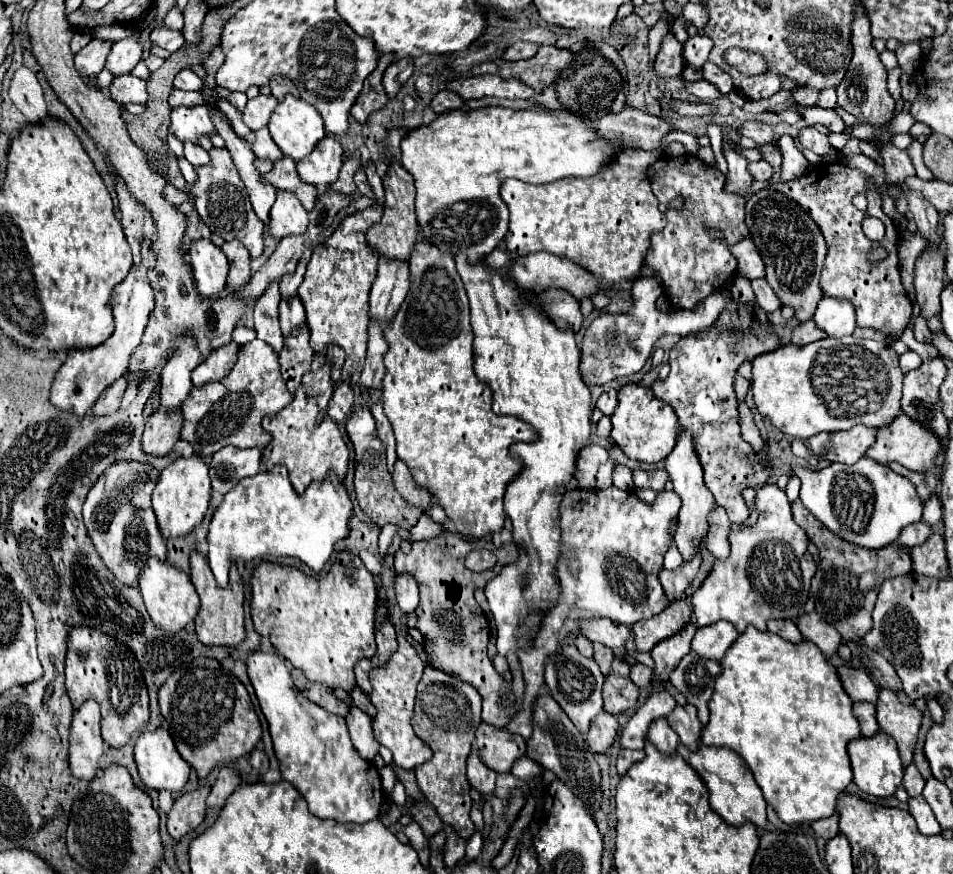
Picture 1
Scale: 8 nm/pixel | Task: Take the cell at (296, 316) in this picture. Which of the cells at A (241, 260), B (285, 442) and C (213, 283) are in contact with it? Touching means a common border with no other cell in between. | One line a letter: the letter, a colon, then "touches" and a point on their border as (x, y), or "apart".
A: apart
B: apart
C: apart

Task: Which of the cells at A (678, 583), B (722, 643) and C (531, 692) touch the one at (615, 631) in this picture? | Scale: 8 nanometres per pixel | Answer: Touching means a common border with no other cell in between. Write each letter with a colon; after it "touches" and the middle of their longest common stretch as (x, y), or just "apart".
A: apart
B: apart
C: touches (608, 618)

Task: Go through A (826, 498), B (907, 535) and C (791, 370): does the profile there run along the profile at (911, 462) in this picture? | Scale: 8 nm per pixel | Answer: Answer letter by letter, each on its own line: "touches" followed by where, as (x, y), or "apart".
A: touches (875, 460)
B: apart
C: touches (891, 422)

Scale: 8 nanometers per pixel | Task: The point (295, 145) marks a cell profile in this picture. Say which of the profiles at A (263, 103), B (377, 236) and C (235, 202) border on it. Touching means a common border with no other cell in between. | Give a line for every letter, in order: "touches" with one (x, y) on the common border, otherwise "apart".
A: touches (272, 113)
B: apart
C: apart

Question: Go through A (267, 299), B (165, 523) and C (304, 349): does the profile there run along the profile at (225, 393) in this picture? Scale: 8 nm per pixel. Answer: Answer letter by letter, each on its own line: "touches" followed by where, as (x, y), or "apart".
A: touches (267, 344)
B: touches (202, 455)
C: touches (281, 376)

